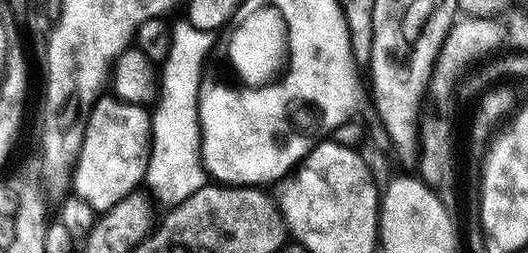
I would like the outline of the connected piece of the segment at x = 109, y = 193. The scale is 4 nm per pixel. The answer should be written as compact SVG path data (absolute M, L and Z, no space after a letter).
M104 95L91 108L79 158L73 165L74 195L89 202L96 214L108 212L144 183L149 161L151 112L142 104L127 104L114 95Z

